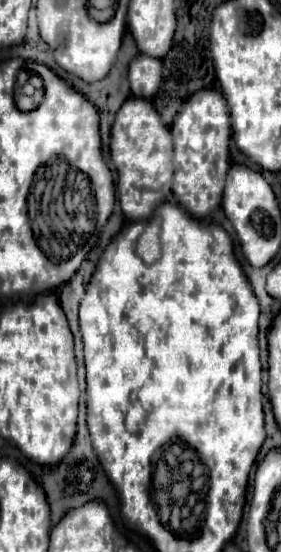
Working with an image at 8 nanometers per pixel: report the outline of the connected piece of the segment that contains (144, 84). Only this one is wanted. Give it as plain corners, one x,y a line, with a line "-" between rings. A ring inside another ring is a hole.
140,53
136,59
132,59
130,69
128,69
128,81
132,87
132,95
140,95
150,99
162,79
162,63
156,57

